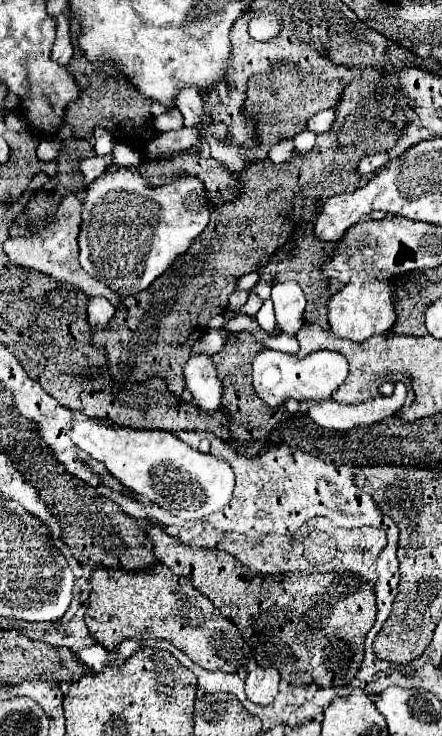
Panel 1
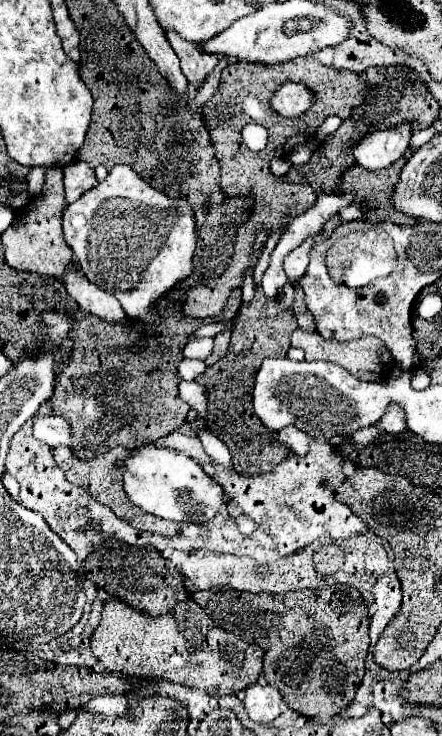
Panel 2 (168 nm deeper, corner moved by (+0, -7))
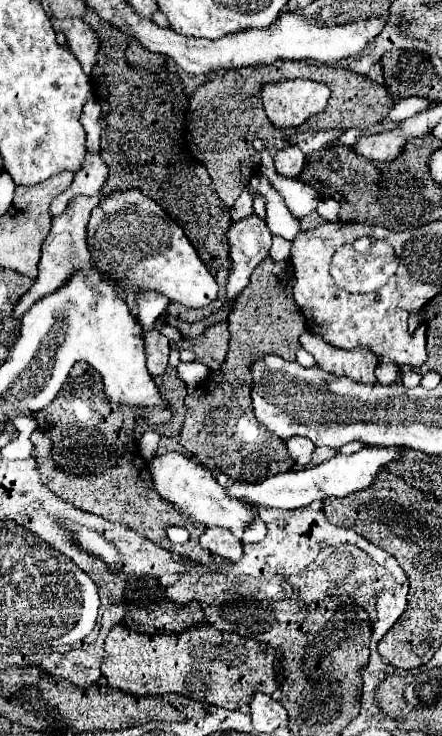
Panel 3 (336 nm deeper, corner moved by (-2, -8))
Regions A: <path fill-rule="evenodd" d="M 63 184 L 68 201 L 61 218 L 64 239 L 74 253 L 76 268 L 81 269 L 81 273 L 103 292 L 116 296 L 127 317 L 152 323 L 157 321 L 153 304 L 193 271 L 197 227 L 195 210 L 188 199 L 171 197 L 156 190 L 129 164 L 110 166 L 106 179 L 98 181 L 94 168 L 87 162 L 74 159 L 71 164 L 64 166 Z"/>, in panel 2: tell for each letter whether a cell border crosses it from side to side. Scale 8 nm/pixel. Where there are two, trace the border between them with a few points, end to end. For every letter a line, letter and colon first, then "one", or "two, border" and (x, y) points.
A: two, border (99, 181), (80, 197), (68, 202)

